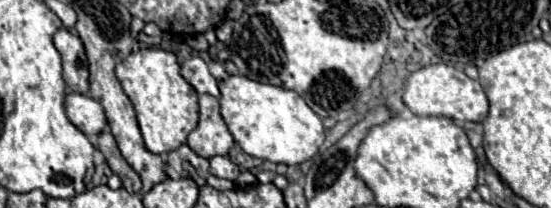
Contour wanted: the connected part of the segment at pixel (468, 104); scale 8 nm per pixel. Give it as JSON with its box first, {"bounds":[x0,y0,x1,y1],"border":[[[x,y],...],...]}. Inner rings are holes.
{"bounds":[403,63,489,123],"border":[[[445,63],[427,65],[427,67],[415,71],[407,81],[403,101],[415,115],[449,117],[449,119],[457,119],[457,121],[481,123],[489,111],[489,103],[487,103],[481,83],[469,79],[463,71],[459,71],[451,65],[445,65]]]}

